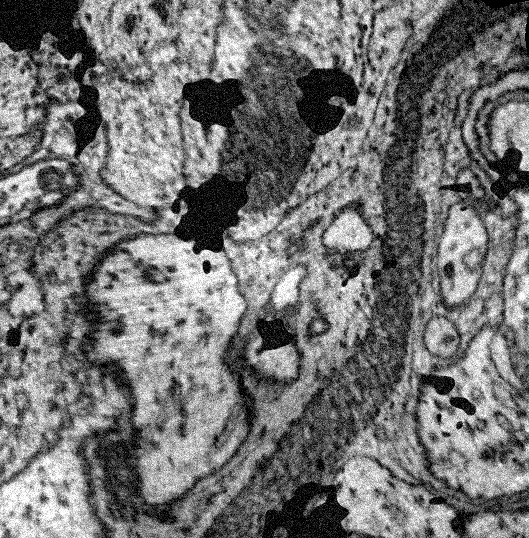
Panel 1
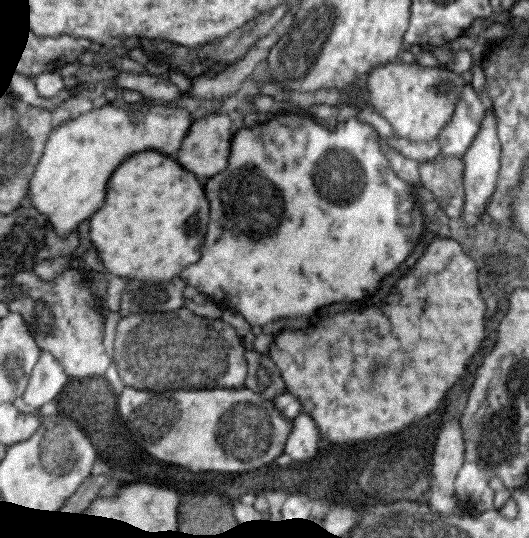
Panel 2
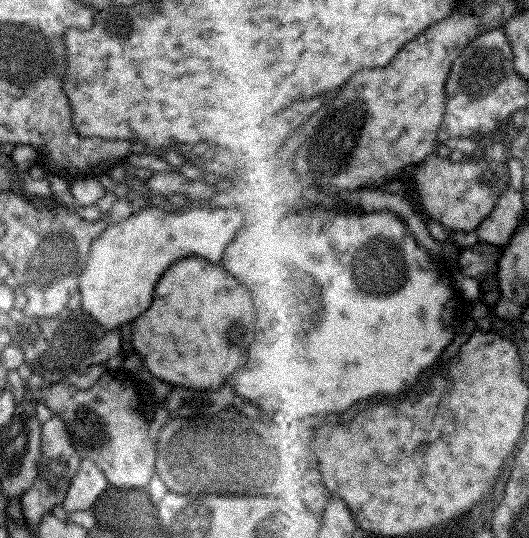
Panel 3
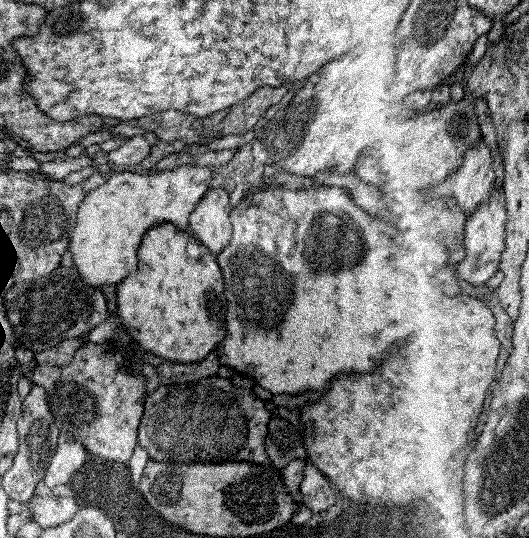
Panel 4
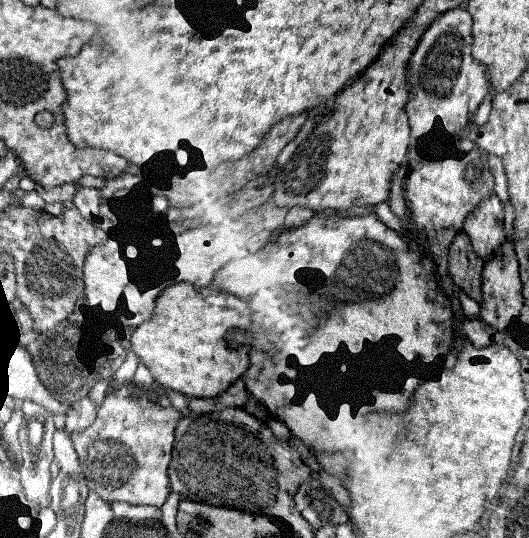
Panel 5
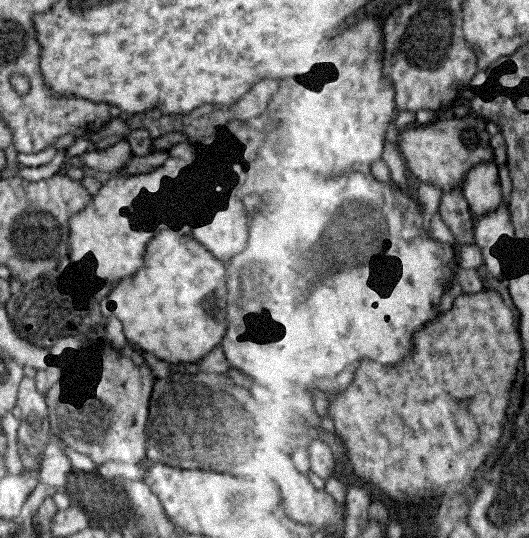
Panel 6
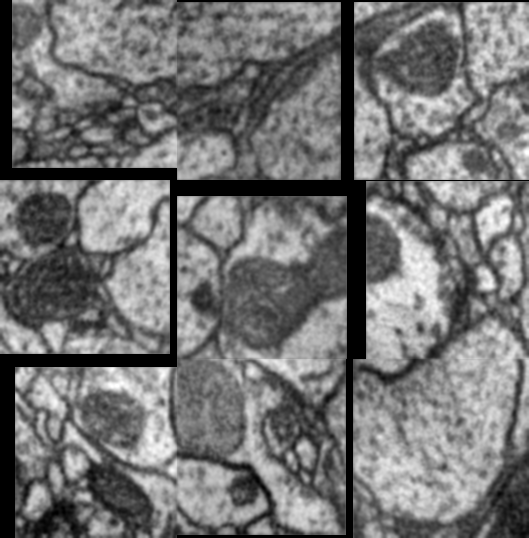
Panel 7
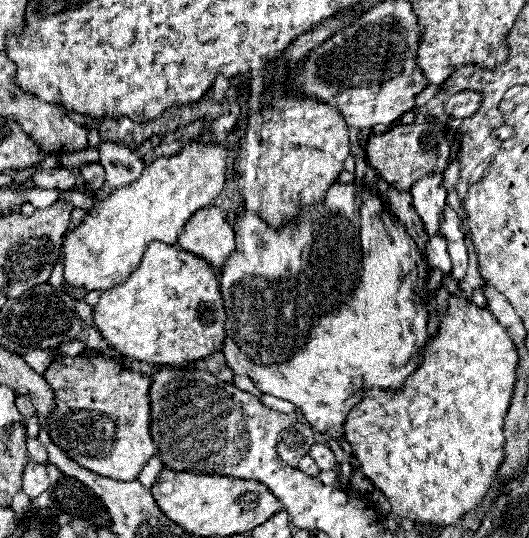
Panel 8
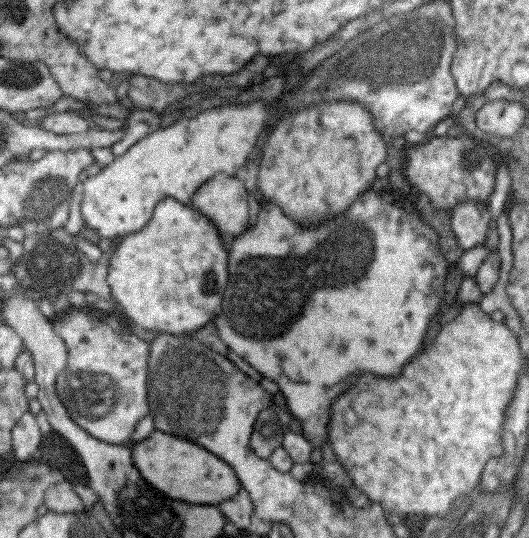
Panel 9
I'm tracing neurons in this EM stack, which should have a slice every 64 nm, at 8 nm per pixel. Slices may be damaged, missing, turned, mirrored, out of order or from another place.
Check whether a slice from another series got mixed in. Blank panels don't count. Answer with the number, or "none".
1

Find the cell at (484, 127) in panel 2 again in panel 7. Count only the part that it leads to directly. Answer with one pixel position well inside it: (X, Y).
(505, 255)

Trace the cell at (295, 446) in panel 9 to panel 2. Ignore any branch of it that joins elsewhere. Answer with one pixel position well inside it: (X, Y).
(303, 442)

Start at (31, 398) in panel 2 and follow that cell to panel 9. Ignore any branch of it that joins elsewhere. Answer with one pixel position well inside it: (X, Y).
(26, 434)

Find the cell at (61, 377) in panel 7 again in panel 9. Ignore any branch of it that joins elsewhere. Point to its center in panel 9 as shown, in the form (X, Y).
(25, 363)

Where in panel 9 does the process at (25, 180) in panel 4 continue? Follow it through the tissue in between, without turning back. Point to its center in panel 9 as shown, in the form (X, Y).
(32, 194)

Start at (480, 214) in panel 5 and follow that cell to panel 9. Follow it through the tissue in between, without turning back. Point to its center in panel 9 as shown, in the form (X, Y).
(471, 221)

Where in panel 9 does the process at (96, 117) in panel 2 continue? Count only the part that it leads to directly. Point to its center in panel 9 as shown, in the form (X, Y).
(119, 200)

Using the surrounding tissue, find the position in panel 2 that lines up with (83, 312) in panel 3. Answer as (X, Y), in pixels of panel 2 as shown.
(42, 206)

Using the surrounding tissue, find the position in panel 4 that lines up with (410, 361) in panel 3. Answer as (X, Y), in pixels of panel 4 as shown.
(373, 333)

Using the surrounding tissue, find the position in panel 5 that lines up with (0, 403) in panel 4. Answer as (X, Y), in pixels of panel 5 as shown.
(32, 468)

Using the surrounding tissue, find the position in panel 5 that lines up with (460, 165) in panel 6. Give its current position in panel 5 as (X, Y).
(467, 210)

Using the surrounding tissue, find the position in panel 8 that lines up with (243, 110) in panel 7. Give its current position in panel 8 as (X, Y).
(220, 128)

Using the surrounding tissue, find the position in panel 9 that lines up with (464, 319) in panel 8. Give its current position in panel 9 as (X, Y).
(470, 323)

